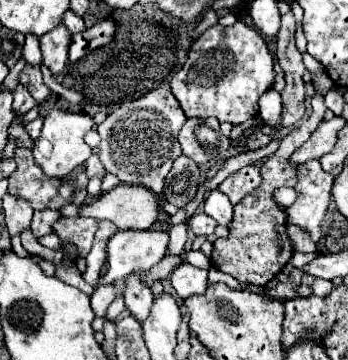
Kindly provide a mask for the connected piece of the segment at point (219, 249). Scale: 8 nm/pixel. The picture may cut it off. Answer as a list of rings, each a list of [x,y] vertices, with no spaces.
[[[315,94],[311,100],[313,112],[311,116],[299,126],[295,128],[291,134],[287,134],[277,152],[273,156],[269,156],[259,168],[257,166],[245,166],[237,172],[233,172],[231,176],[227,176],[221,184],[219,190],[223,194],[227,194],[229,202],[235,206],[235,216],[229,224],[229,236],[225,240],[217,240],[215,242],[215,250],[213,250],[213,266],[229,276],[233,276],[239,284],[255,284],[255,286],[265,286],[269,280],[273,280],[281,268],[289,262],[291,254],[293,254],[293,246],[291,240],[287,236],[287,226],[285,226],[285,212],[279,204],[273,202],[271,194],[277,186],[295,186],[297,184],[297,176],[295,176],[295,168],[291,168],[287,164],[287,158],[303,144],[307,142],[307,138],[315,132],[315,128],[321,124],[323,114],[325,114],[325,104],[323,104],[323,96]]]

